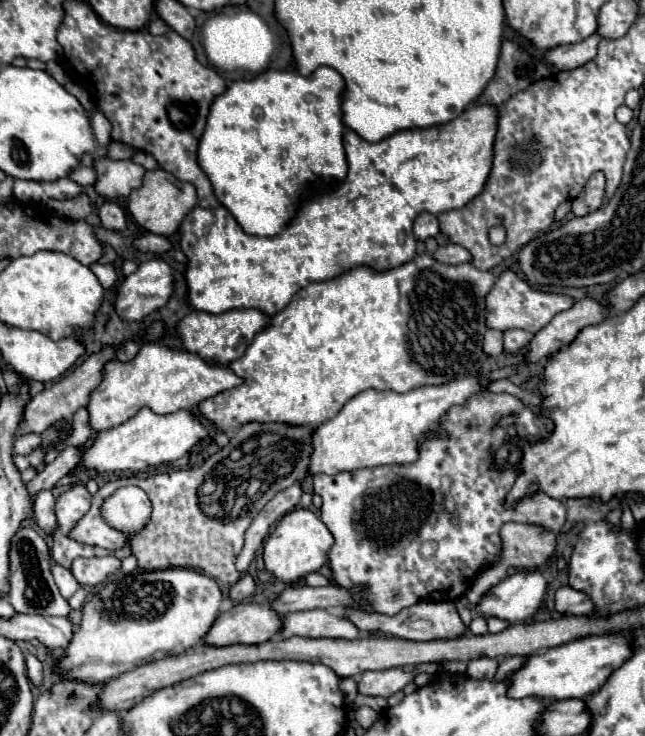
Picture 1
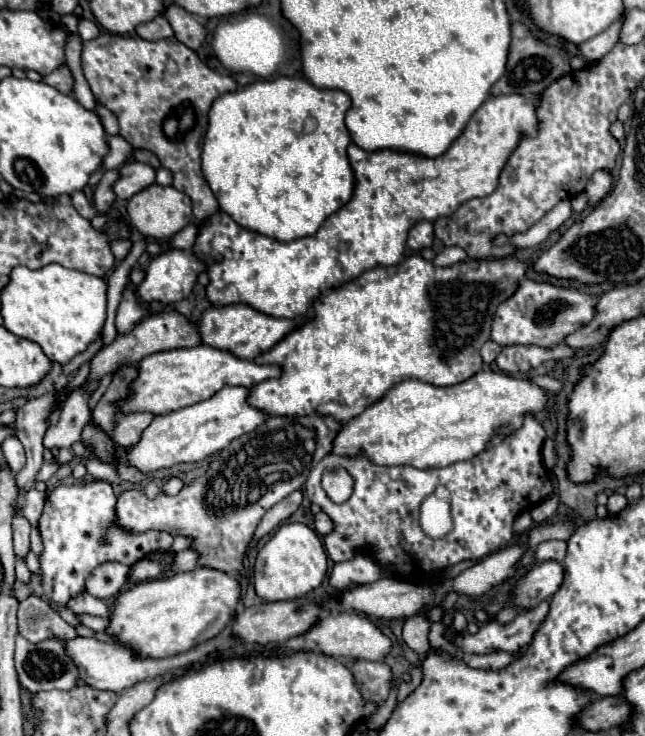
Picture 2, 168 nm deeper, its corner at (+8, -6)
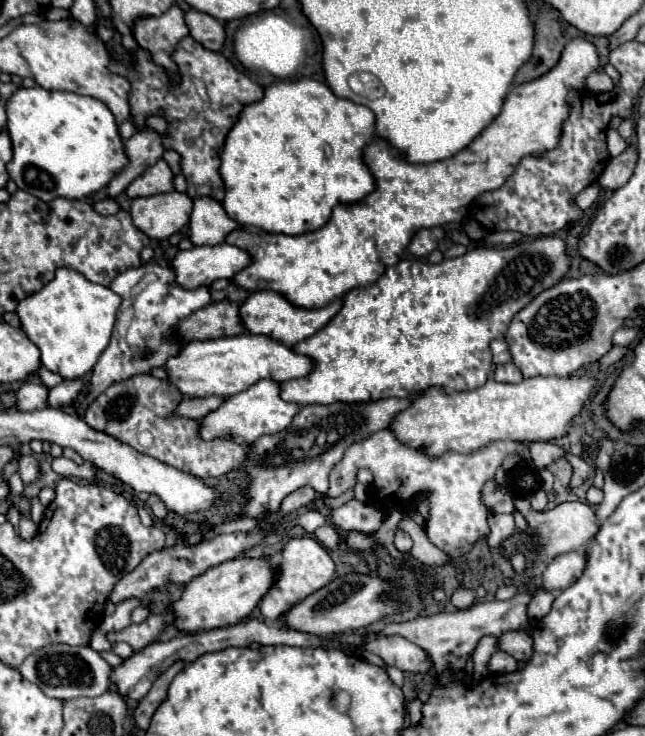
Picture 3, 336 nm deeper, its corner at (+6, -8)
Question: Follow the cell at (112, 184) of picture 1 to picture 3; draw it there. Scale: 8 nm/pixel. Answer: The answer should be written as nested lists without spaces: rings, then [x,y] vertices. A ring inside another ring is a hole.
[[[161,158],[155,166],[147,168],[141,176],[137,176],[129,188],[127,196],[129,198],[139,198],[139,196],[153,196],[153,194],[163,194],[163,192],[173,192],[173,178],[175,174],[171,172],[169,164]]]

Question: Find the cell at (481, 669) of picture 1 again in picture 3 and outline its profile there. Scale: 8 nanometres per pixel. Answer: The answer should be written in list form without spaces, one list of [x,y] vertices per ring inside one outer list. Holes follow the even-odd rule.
[[[499,650],[499,652],[495,652],[495,654],[491,656],[489,670],[491,670],[491,672],[495,672],[495,674],[507,674],[507,672],[515,672],[517,668],[519,668],[517,660],[515,660],[511,654],[503,652],[503,650]]]

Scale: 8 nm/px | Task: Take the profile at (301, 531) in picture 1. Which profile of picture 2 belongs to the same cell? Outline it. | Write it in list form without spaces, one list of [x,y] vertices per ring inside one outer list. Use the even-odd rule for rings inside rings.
[[[289,522],[279,526],[279,530],[271,536],[271,540],[259,550],[253,568],[257,596],[261,596],[267,602],[299,598],[317,588],[323,582],[325,574],[327,574],[327,554],[323,550],[323,544],[317,532],[301,522]]]

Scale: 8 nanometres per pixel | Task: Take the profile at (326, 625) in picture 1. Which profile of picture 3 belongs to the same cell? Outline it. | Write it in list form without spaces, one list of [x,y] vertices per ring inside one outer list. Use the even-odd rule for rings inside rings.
[[[385,636],[373,642],[363,644],[365,650],[377,654],[385,664],[395,666],[403,672],[411,674],[429,674],[433,668],[431,658],[417,644],[401,638],[401,636]]]

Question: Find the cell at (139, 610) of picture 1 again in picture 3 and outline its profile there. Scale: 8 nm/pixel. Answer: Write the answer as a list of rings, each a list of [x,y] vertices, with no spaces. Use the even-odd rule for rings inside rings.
[[[267,556],[235,558],[219,566],[213,566],[203,576],[191,580],[185,586],[181,598],[173,602],[175,626],[183,632],[199,632],[199,630],[213,630],[237,624],[255,610],[255,606],[269,592],[269,588],[275,584],[277,578],[279,578],[279,566],[273,564]]]

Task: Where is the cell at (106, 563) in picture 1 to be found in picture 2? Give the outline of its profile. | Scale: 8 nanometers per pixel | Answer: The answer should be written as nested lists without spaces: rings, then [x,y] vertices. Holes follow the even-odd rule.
[[[105,562],[85,580],[85,592],[95,598],[111,598],[121,592],[129,568],[121,562]]]

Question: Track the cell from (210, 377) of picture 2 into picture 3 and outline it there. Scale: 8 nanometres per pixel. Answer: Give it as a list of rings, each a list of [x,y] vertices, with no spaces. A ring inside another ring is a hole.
[[[241,334],[241,336],[223,336],[215,340],[191,340],[183,346],[179,356],[169,358],[167,372],[169,382],[175,384],[181,394],[191,398],[205,398],[211,394],[233,396],[247,390],[259,380],[273,378],[277,382],[287,382],[293,378],[303,378],[313,370],[313,360],[309,356],[293,352],[279,340],[273,340],[265,334]]]

